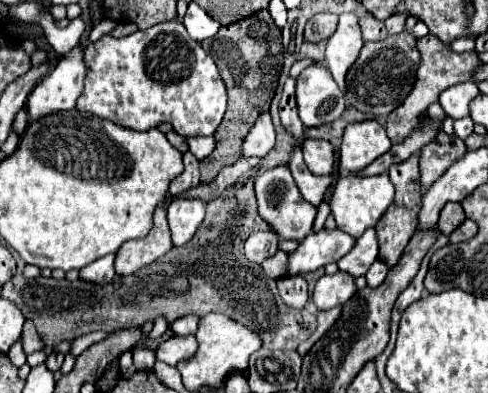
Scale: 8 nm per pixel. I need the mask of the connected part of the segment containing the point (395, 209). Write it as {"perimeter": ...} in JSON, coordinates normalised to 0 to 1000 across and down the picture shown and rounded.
{"perimeter":[[[844,394],[840,405],[803,420],[795,445],[799,445],[803,471],[811,476],[811,496],[807,496],[803,522],[779,552],[779,562],[770,573],[770,593],[775,593],[775,618],[779,618],[779,654],[803,679],[820,659],[828,628],[836,623],[836,613],[840,613],[840,603],[848,593],[852,552],[857,552],[861,496],[865,496],[861,491],[861,466],[857,466],[857,394]]]}

